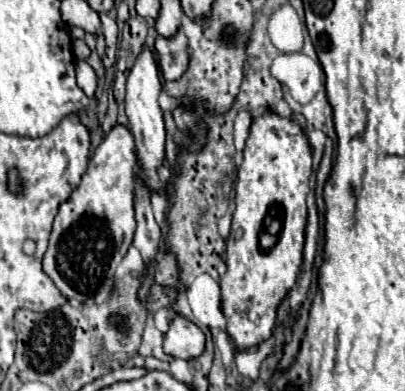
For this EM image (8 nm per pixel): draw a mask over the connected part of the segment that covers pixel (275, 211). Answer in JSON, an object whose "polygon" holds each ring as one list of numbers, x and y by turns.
{"polygon":[[267,109,253,119,251,133,243,151,243,163,237,171,237,207,233,213,231,235,227,241,227,273,221,277,221,305,227,319,227,333,233,345,239,349,257,345,271,335,271,329,277,319,277,307,297,281,305,243,305,199,309,193,309,179,313,173,311,159,313,155,305,129,293,117,281,117,277,111]]}

